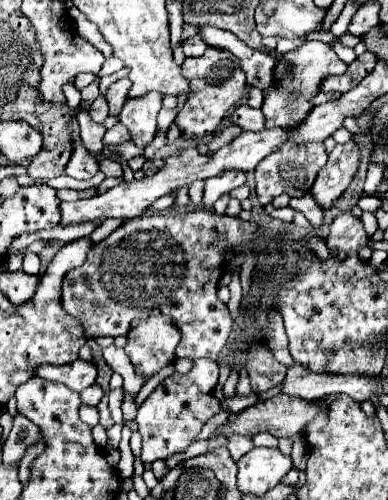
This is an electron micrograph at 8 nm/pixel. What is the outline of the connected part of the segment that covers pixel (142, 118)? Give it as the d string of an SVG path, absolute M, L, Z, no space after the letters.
M151 91L151 95L143 95L143 99L127 101L125 113L129 113L133 121L121 121L121 123L131 131L133 143L137 147L145 147L153 141L159 109L161 109L161 97L157 91Z

